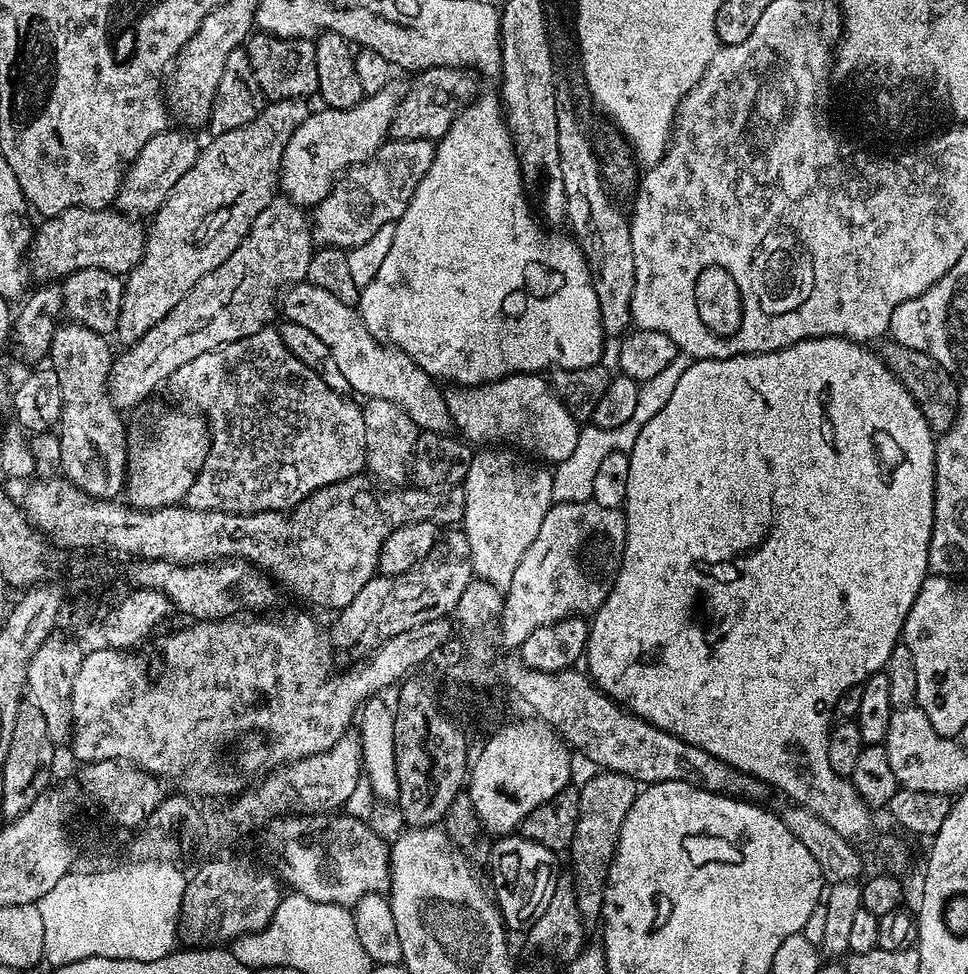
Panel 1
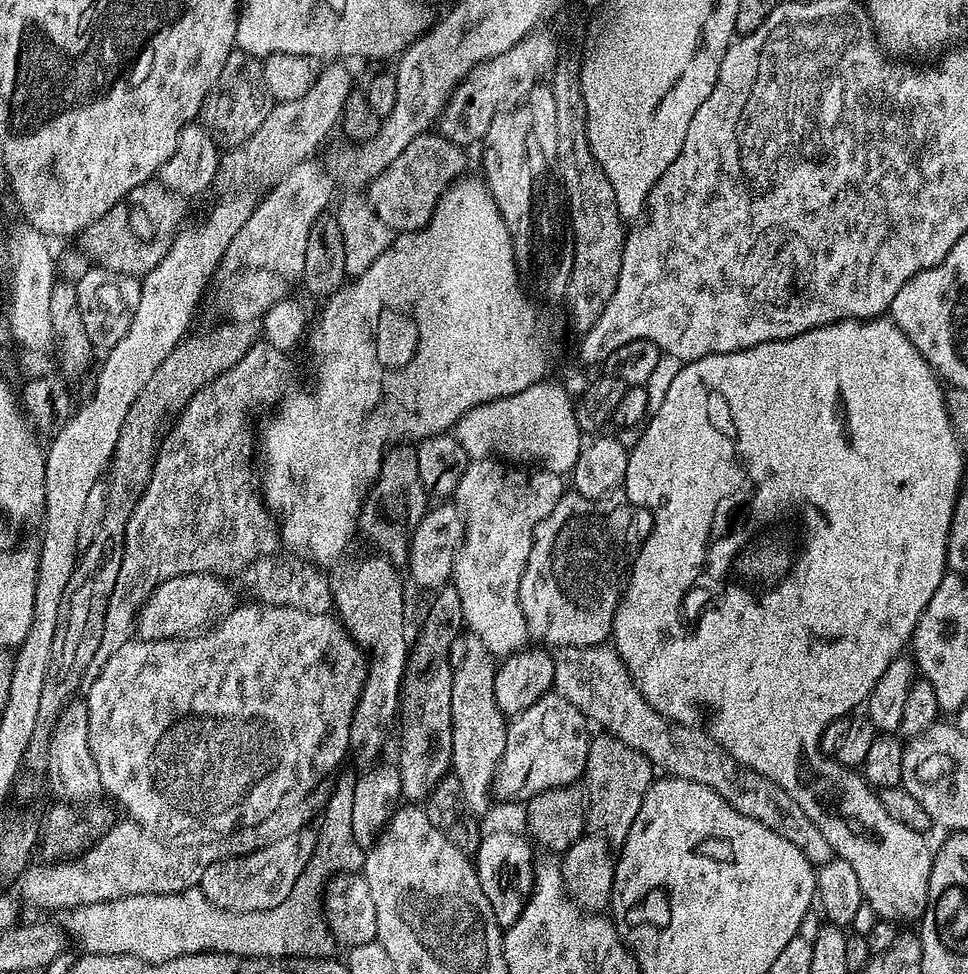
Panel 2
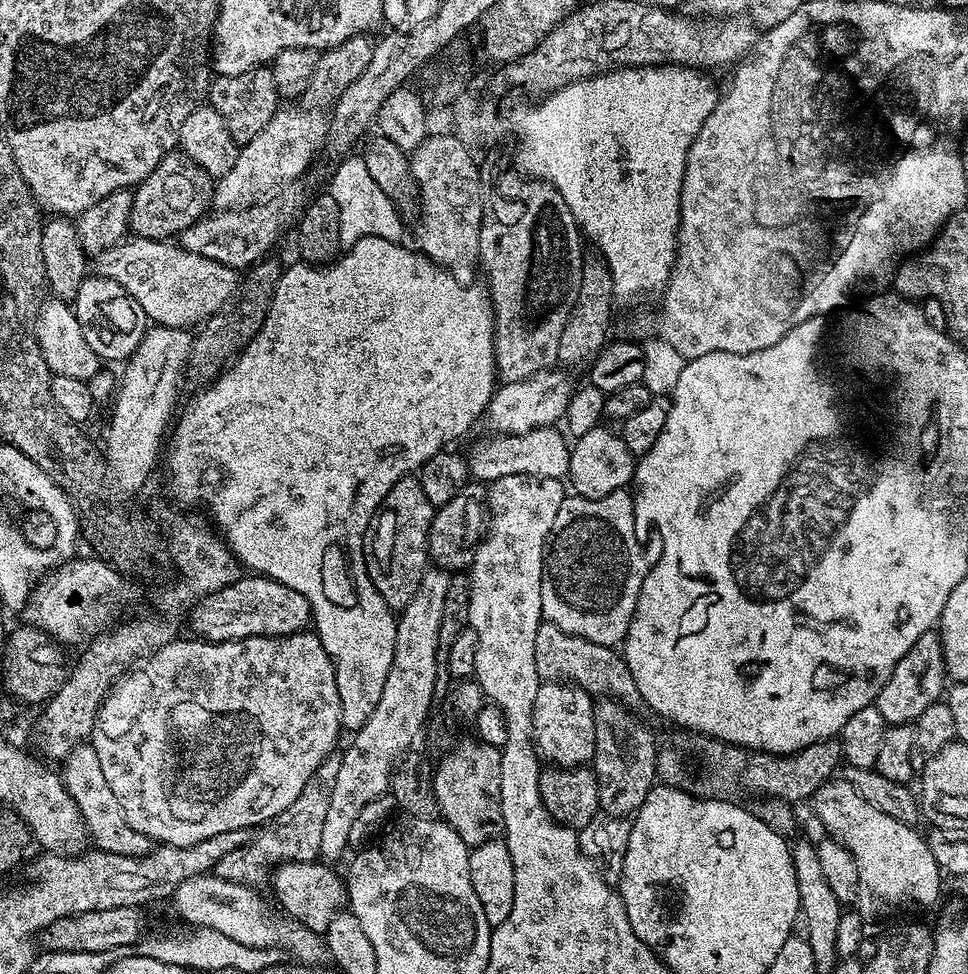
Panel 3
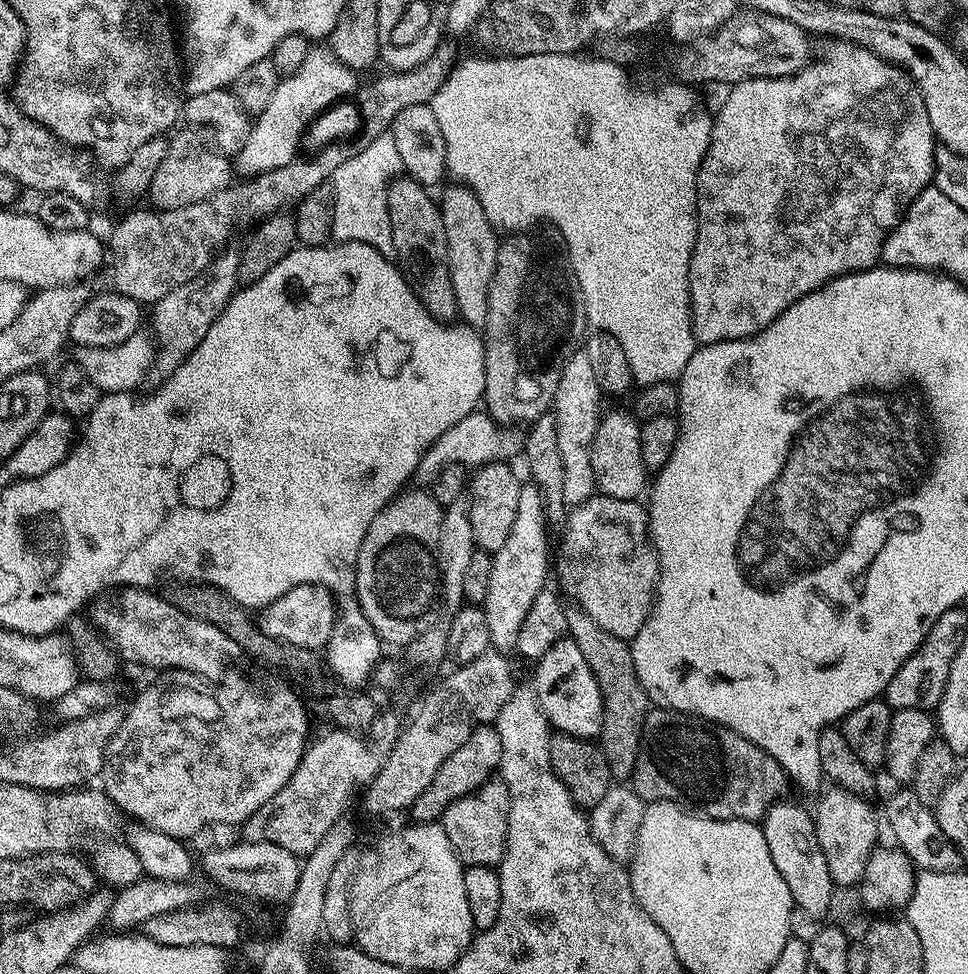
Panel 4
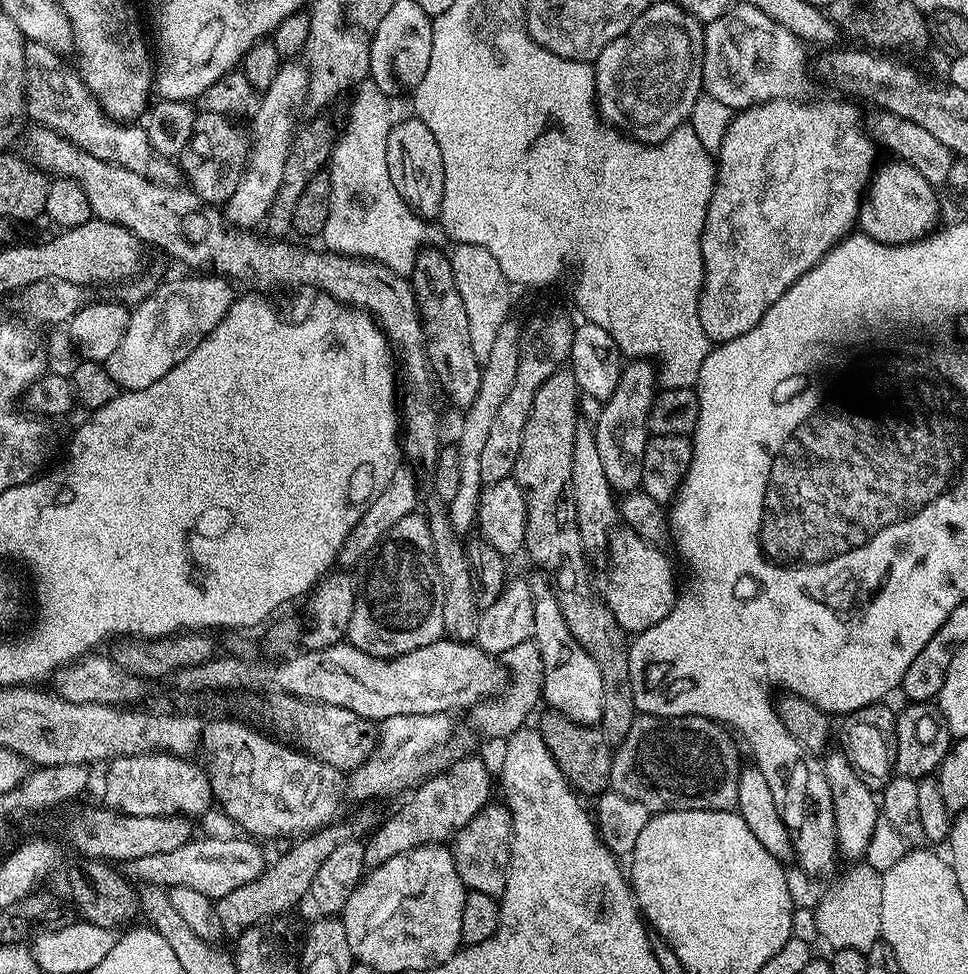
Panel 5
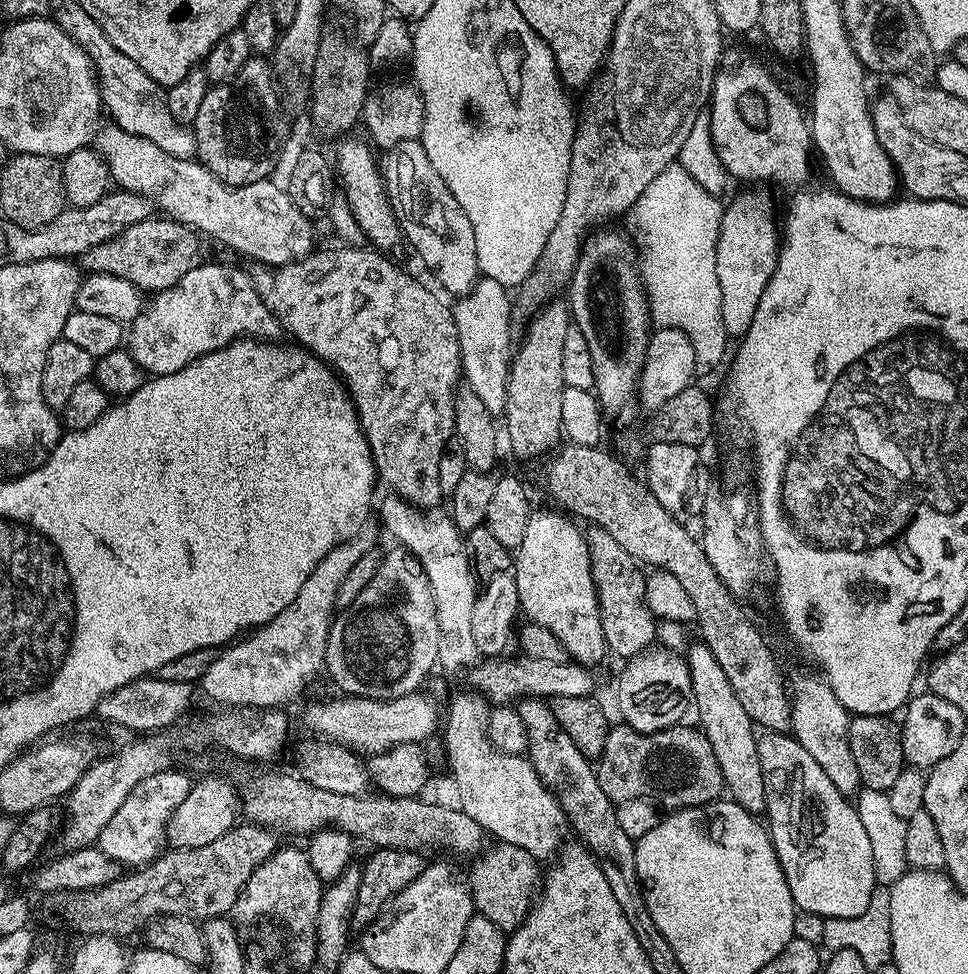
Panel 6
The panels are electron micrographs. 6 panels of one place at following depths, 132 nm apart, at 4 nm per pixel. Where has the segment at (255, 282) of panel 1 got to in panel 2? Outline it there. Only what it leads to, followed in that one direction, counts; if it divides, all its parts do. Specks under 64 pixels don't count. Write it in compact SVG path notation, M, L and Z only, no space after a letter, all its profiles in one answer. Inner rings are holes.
M319 159L303 160L298 162L276 184L271 185L268 193L256 201L256 208L246 218L246 226L234 234L234 242L226 250L222 264L226 269L247 270L261 268L277 272L285 278L303 277L306 266L306 242L310 238L310 229L320 216L329 211L332 200L331 175L319 164Z

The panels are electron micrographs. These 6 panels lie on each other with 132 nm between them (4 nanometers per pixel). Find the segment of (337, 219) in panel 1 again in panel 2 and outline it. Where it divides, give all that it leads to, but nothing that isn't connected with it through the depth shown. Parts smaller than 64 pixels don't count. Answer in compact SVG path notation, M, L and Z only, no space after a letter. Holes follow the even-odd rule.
M425 134L414 138L378 178L374 178L366 188L369 208L397 233L416 232L430 222L442 194L450 185L465 175L465 149L450 142L439 134Z

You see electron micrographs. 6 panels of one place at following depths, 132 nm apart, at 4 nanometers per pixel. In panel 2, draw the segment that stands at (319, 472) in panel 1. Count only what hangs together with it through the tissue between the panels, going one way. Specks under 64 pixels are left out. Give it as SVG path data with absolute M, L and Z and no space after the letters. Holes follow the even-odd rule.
M257 339L234 366L198 389L175 417L176 425L172 424L164 432L149 484L126 525L122 566L106 606L102 640L87 672L89 681L98 678L100 668L110 662L110 654L114 654L114 650L122 650L122 646L133 639L136 613L159 584L191 572L211 572L221 577L231 568L249 568L252 561L271 556L281 547L277 517L264 503L258 491L257 473L256 476L252 473L254 428L252 432L251 416L263 408L279 405L284 399L290 388L288 379L292 376L292 364L288 360L285 353L270 346L265 339Z

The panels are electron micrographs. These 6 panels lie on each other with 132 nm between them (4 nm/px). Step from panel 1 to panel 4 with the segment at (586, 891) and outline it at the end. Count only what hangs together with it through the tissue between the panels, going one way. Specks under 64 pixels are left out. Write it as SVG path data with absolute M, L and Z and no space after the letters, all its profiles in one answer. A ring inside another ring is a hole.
M575 606L565 607L564 617L568 623L567 635L578 646L578 650L582 650L582 658L586 658L586 666L590 666L604 699L604 721L598 743L604 749L604 757L613 777L620 782L627 781L638 758L640 731L646 714L650 711L648 695L642 682L638 682L638 674L634 670L629 641L620 640L614 634L602 630Z

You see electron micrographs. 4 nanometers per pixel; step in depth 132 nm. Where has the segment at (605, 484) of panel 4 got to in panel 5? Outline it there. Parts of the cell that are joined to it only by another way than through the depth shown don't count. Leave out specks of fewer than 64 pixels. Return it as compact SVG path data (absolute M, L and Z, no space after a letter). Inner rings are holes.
M632 360L625 363L618 378L618 390L603 401L600 417L594 423L598 458L610 482L613 493L627 494L640 488L642 482L642 454L646 450L650 433L648 415L658 391L658 372L650 360Z

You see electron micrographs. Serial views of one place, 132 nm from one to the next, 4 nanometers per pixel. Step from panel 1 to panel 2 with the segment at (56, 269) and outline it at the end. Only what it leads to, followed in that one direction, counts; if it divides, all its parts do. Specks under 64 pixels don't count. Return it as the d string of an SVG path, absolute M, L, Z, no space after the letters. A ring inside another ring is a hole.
M159 182L134 186L134 190L130 190L126 198L106 210L98 222L86 226L86 230L78 237L79 247L99 267L142 278L154 270L162 258L166 258L177 232L181 231L185 223L183 220L188 212L188 204L185 197Z

